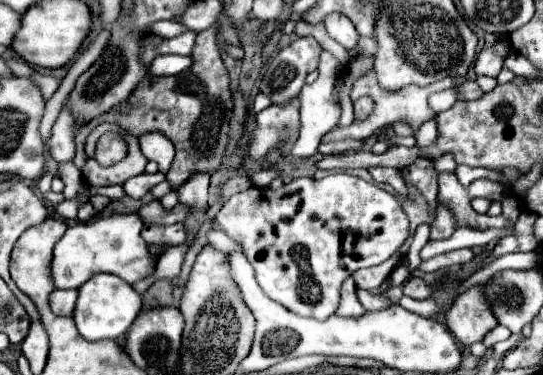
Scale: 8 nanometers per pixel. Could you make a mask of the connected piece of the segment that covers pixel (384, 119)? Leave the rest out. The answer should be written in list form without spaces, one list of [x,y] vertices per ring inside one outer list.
[[[370,71],[368,75],[364,75],[362,79],[358,79],[358,81],[352,85],[350,99],[352,99],[352,102],[355,102],[358,100],[358,97],[362,97],[362,95],[370,95],[370,97],[374,99],[374,103],[376,103],[374,113],[372,113],[366,121],[354,121],[350,127],[334,127],[330,133],[324,135],[324,143],[330,143],[330,141],[344,141],[344,139],[360,139],[360,141],[364,141],[364,139],[376,135],[380,129],[390,127],[390,125],[396,123],[396,121],[404,121],[404,123],[408,123],[414,131],[418,131],[422,123],[426,123],[426,121],[430,121],[430,119],[436,117],[436,113],[434,113],[434,111],[430,109],[430,105],[428,105],[430,93],[450,89],[452,85],[454,85],[454,77],[446,77],[446,79],[442,79],[442,81],[428,85],[428,87],[410,85],[410,87],[404,87],[404,89],[400,89],[400,91],[396,91],[396,93],[388,93],[388,91],[382,91],[382,87],[378,85],[376,73]]]

